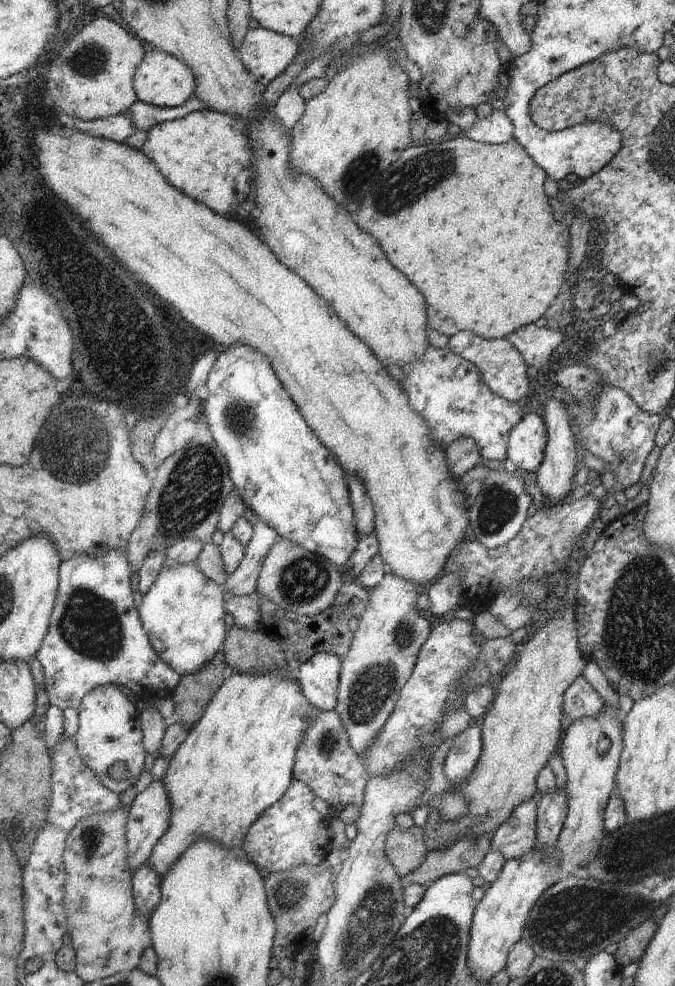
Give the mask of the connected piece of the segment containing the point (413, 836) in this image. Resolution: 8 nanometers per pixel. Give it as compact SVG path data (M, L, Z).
M394 825L385 838L385 853L400 877L416 870L425 859L428 846L425 844L423 827L409 828Z

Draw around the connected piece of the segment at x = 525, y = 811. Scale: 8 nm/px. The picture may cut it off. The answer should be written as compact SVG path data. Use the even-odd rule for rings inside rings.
M534 800L515 807L507 822L496 829L491 848L500 852L506 861L524 857L535 845L537 805Z

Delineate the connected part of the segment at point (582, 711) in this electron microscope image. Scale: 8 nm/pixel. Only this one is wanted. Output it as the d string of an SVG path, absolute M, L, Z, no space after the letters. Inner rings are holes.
M580 675L563 694L563 712L574 721L584 717L596 717L605 704L596 690Z

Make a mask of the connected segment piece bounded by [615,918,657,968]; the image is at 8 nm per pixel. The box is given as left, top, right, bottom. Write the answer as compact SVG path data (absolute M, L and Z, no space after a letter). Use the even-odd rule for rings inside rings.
M652 918L630 930L628 936L620 942L619 948L615 953L616 962L620 968L624 968L628 964L641 959L647 946L654 938L656 929L657 924Z

